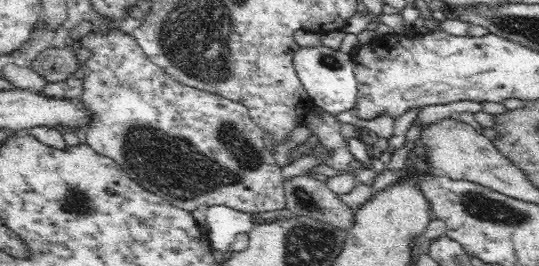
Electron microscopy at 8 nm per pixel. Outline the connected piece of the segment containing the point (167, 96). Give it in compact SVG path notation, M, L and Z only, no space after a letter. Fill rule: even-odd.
M114 25L106 34L90 33L80 38L80 46L90 50L90 60L81 63L81 74L83 80L83 93L81 99L87 104L91 112L92 120L88 124L88 131L84 134L86 145L102 156L108 156L122 167L122 170L130 178L134 179L138 185L146 188L150 192L170 201L174 206L180 207L184 211L196 210L198 206L229 206L234 210L241 210L248 214L258 214L258 212L274 212L274 210L284 210L286 208L286 195L284 195L284 182L282 176L282 166L279 166L274 159L272 151L266 149L263 140L263 129L259 128L250 117L248 109L239 101L228 100L220 94L207 93L205 90L188 87L178 81L174 81L164 69L155 65L148 55L142 51L138 41L130 33L120 31Z

